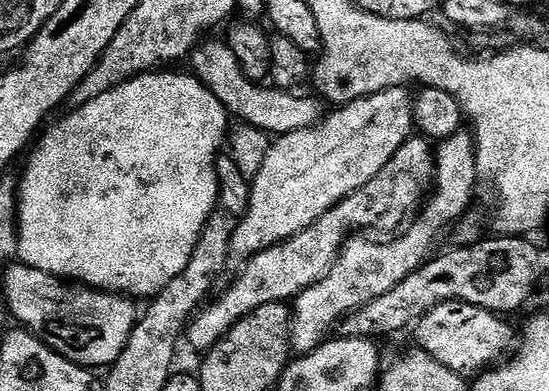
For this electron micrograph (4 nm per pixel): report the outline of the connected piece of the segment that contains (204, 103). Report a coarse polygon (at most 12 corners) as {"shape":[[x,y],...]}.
{"shape":[[141,73],[29,150],[17,260],[157,297],[228,114]]}

